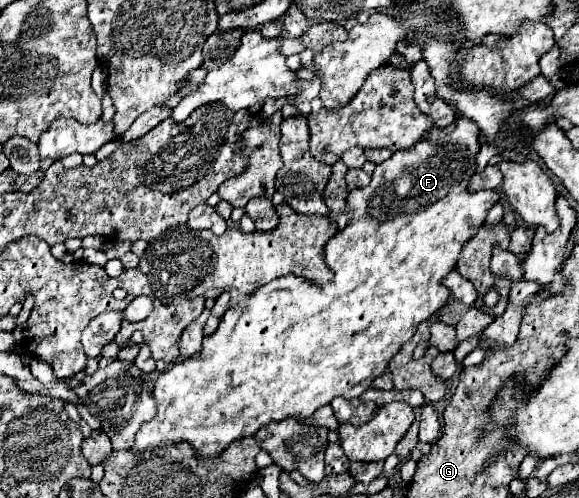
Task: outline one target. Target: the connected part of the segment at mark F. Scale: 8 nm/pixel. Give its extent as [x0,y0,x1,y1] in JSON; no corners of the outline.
[130,117,500,459]

